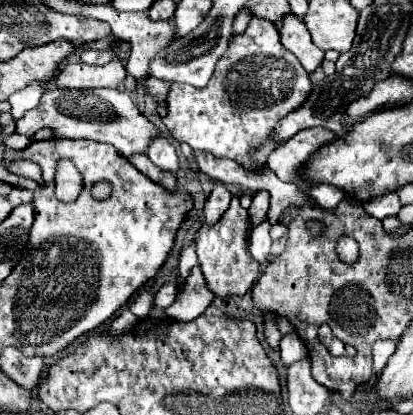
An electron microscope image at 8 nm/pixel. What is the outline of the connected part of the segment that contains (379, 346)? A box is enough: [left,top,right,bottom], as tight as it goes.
[372,340,396,376]

